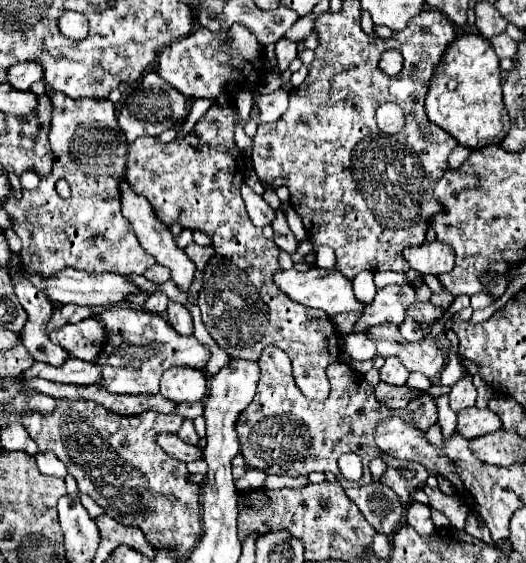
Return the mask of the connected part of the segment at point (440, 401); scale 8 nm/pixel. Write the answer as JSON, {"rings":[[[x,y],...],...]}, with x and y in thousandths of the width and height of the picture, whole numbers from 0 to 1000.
{"rings":[[[852,702],[827,707],[833,726],[833,751],[837,753],[842,778],[854,778],[865,771],[869,739],[854,721]]]}

